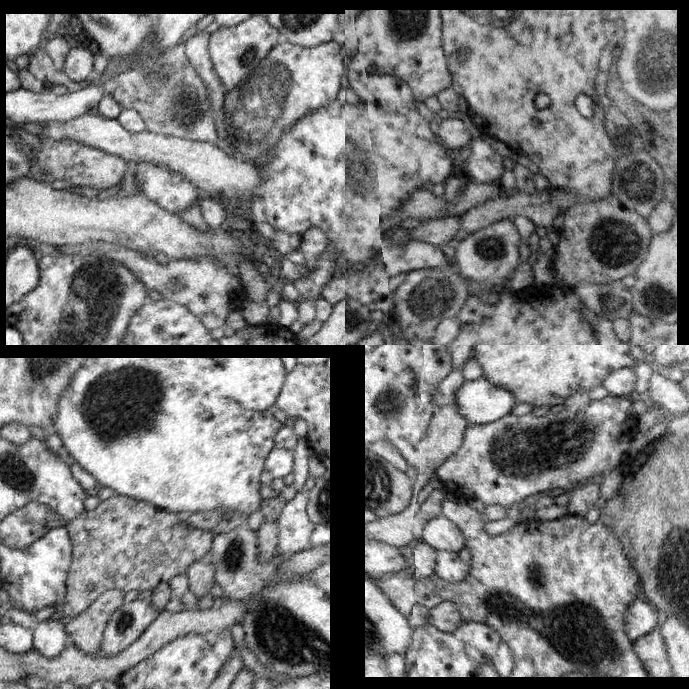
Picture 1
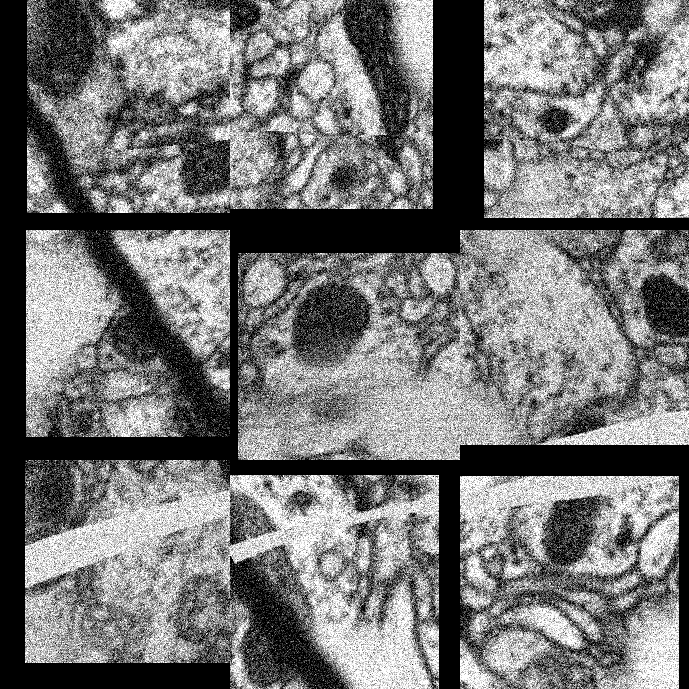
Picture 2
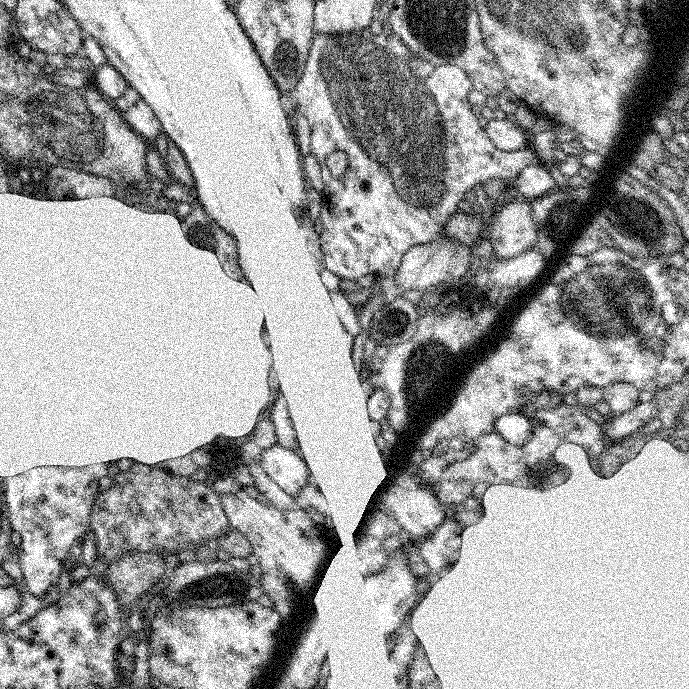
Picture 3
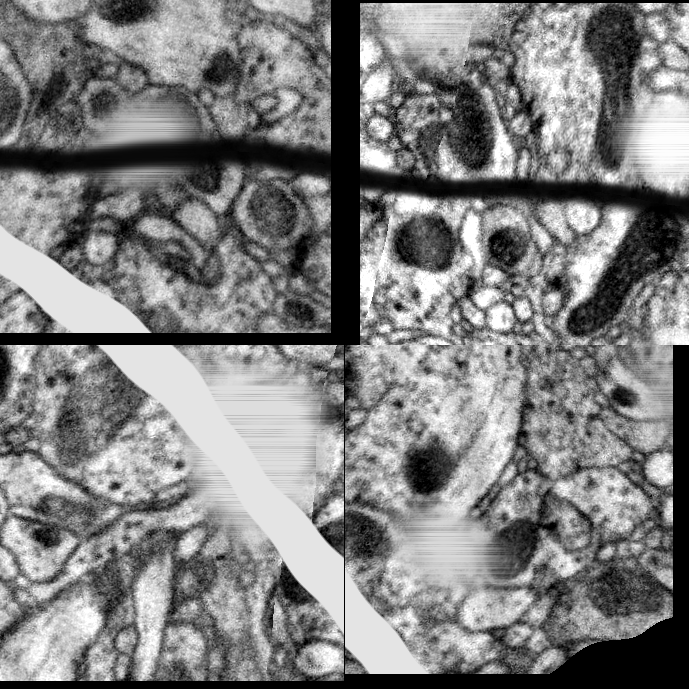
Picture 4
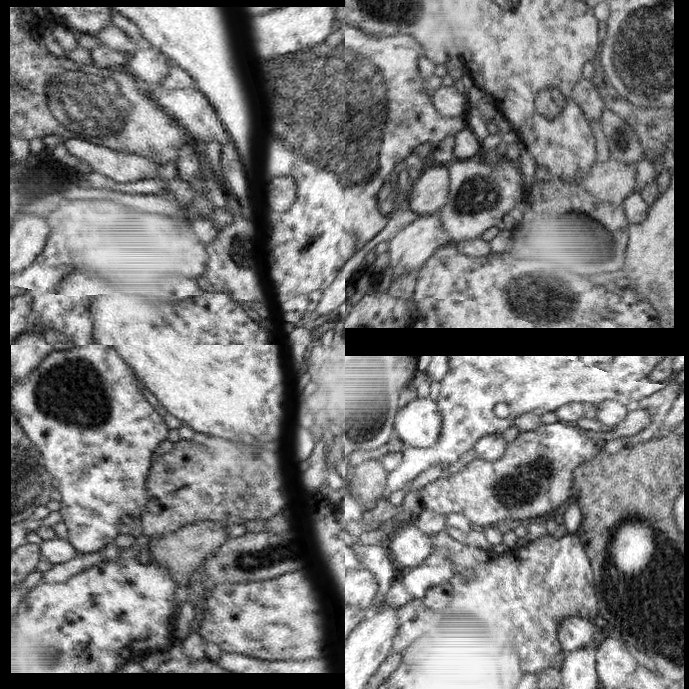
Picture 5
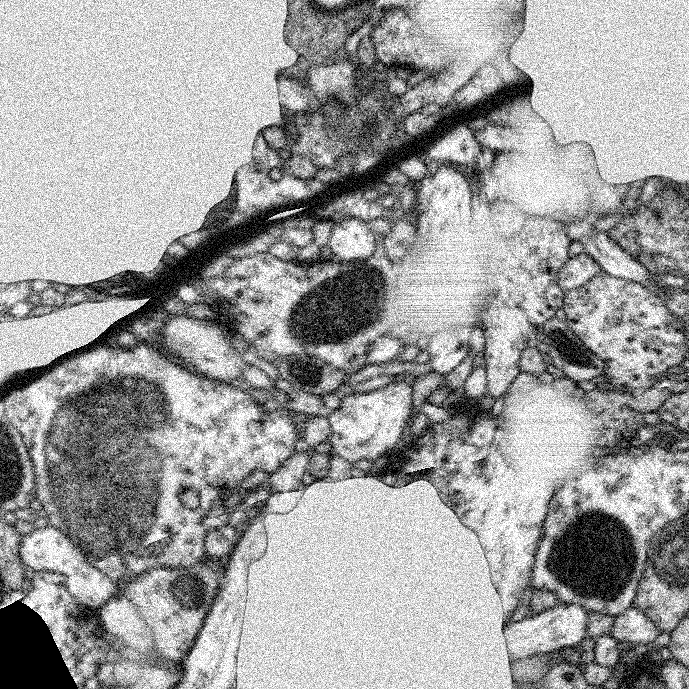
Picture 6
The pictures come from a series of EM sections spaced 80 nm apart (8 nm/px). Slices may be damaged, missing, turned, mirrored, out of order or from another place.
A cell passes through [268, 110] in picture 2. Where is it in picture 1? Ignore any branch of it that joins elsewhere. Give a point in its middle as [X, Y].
[444, 535]

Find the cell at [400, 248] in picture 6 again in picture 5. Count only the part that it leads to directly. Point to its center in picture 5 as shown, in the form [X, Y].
[369, 481]

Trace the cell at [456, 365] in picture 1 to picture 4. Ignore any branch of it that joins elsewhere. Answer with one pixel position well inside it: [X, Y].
[323, 210]

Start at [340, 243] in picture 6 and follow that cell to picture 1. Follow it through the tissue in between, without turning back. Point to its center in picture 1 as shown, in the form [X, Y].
[481, 403]

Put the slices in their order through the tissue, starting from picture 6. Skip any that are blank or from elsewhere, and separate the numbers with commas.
6, 3, 5, 2, 4, 1

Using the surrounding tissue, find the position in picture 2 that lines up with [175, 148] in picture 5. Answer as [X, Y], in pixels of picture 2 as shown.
[480, 631]

